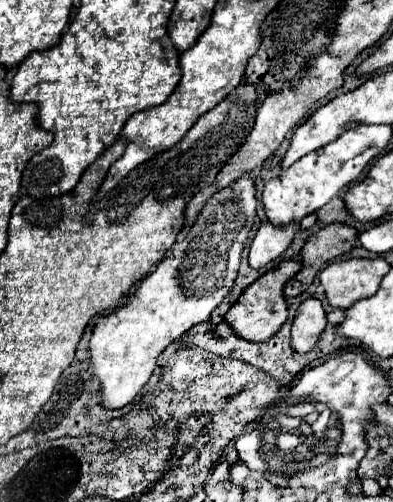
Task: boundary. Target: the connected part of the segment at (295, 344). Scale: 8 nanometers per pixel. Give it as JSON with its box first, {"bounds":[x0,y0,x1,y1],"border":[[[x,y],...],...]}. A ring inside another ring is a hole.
{"bounds":[291,299,327,353],"border":[[[305,299],[295,315],[291,329],[291,347],[297,353],[307,353],[317,343],[327,325],[325,311],[319,299]]]}

